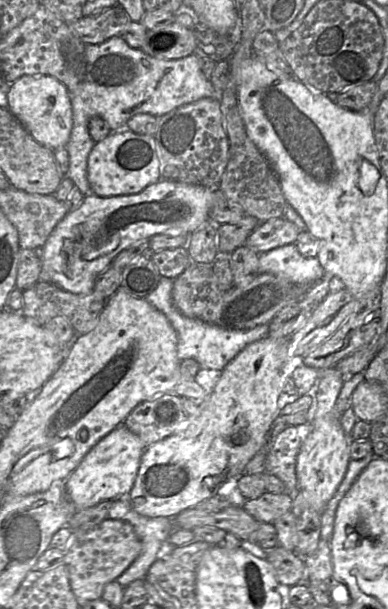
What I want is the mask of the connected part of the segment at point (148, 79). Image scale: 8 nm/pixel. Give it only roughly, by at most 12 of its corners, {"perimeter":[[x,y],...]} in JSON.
{"perimeter":[[87,44],[67,176],[92,194],[93,116],[114,132],[217,97],[195,54]]}

